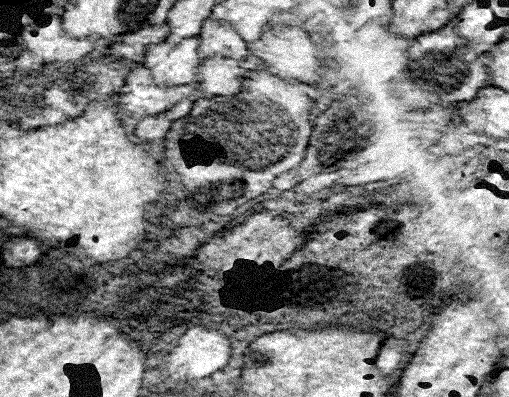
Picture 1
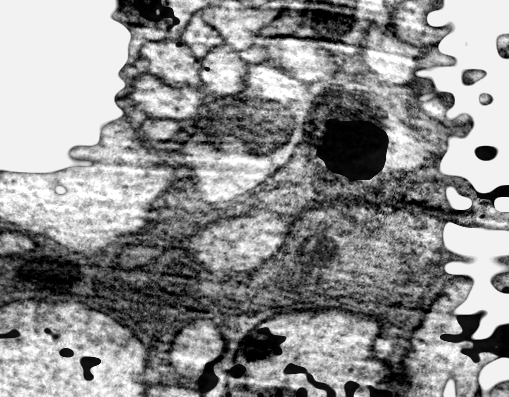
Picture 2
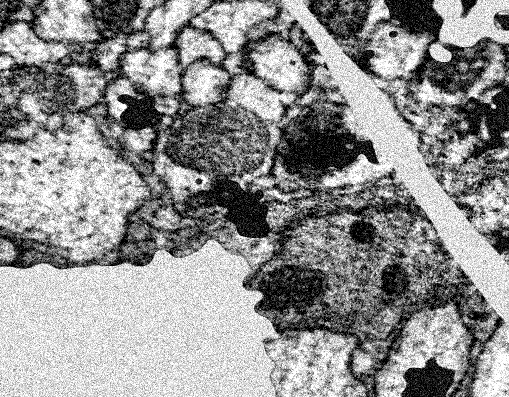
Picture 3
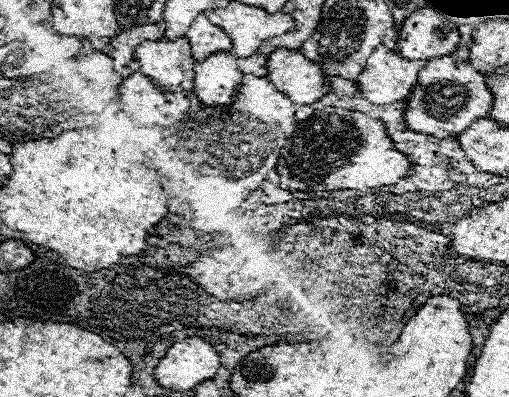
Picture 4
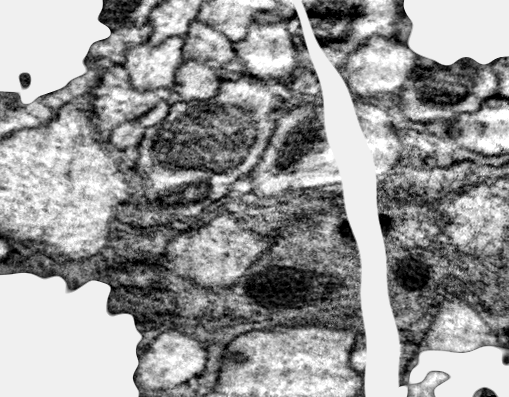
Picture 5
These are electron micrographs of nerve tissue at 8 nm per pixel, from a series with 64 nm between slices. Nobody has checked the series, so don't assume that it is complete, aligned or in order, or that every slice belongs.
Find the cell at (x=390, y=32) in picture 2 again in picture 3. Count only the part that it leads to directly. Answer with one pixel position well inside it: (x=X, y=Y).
(x=394, y=52)

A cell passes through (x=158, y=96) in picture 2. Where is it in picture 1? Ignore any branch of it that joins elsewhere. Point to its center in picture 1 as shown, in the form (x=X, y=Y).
(x=141, y=98)

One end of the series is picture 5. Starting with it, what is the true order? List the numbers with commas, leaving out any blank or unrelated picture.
5, 1, 3, 4, 2

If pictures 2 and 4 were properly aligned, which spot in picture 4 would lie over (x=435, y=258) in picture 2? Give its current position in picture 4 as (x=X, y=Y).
(x=418, y=268)

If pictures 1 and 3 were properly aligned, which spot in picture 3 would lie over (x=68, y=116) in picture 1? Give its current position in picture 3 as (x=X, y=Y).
(x=45, y=128)

